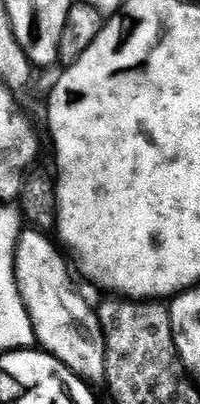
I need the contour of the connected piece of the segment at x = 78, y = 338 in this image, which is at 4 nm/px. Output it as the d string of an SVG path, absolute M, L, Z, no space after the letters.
M25 229L20 232L24 247L16 247L16 284L20 286L28 315L32 318L37 344L71 368L79 378L92 385L103 384L104 335L100 328L100 317L95 310L88 311L88 303L82 296L71 291L69 264L65 256L52 255L52 259L40 259L40 267L28 267L32 259L24 259L28 251L44 251L44 255L48 255L48 251L57 248L57 244L44 235L47 234L36 229Z

